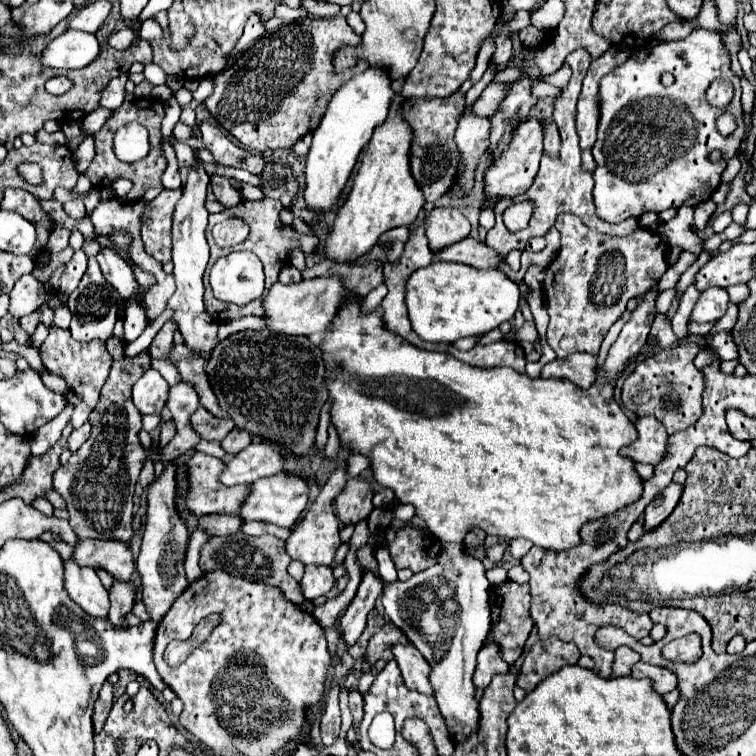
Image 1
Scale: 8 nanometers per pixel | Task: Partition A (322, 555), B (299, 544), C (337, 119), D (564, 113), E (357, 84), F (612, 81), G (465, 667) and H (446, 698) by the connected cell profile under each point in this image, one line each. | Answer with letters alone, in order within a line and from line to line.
A B
C E
D
F
G H

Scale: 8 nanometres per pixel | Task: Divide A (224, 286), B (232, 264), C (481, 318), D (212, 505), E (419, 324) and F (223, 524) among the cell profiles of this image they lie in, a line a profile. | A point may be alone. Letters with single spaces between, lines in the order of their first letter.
A B
C E
D
F

